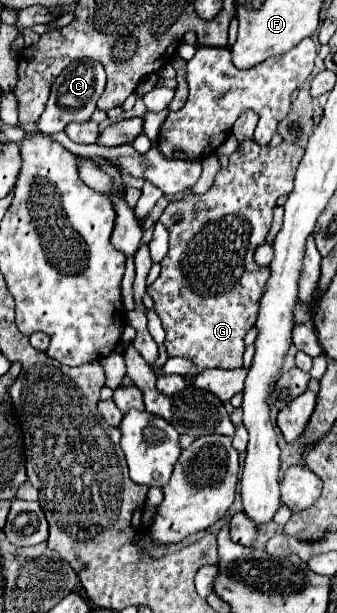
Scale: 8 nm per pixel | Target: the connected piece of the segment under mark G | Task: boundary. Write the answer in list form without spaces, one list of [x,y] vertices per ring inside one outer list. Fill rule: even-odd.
[[[244,141],[232,155],[230,155],[230,161],[228,161],[228,167],[222,167],[220,173],[216,175],[216,181],[214,185],[210,187],[208,193],[204,195],[186,195],[182,201],[174,201],[174,203],[168,203],[168,207],[164,209],[160,221],[170,229],[170,249],[166,253],[166,257],[162,259],[162,271],[160,271],[160,277],[148,285],[146,293],[154,299],[156,307],[154,311],[158,313],[158,317],[162,319],[162,325],[164,325],[164,331],[166,331],[166,351],[170,357],[190,357],[194,359],[198,371],[202,369],[208,369],[208,367],[220,367],[220,369],[236,369],[236,367],[242,367],[242,353],[244,353],[244,335],[254,327],[254,315],[258,313],[258,295],[262,295],[262,283],[266,283],[266,279],[270,277],[270,271],[268,267],[260,267],[256,261],[254,261],[254,249],[264,243],[268,231],[270,231],[270,223],[272,223],[272,209],[276,205],[276,199],[280,195],[288,195],[292,191],[292,185],[294,185],[294,175],[296,175],[296,169],[298,169],[298,163],[302,159],[302,149],[292,145],[292,143],[286,143],[282,141],[278,147],[274,149],[268,149],[268,147],[260,147],[256,141]],[[174,215],[180,215],[180,221],[174,221]]]

